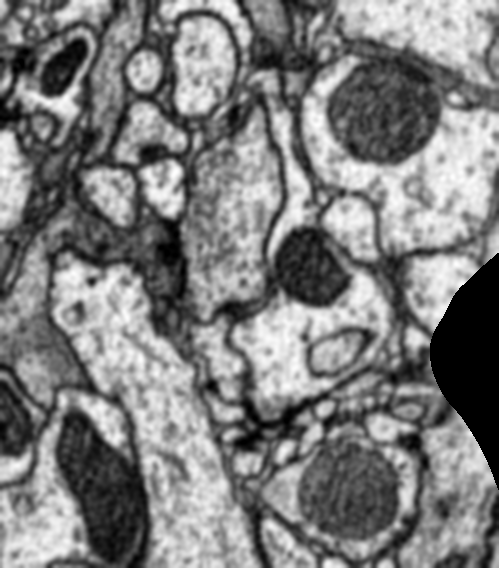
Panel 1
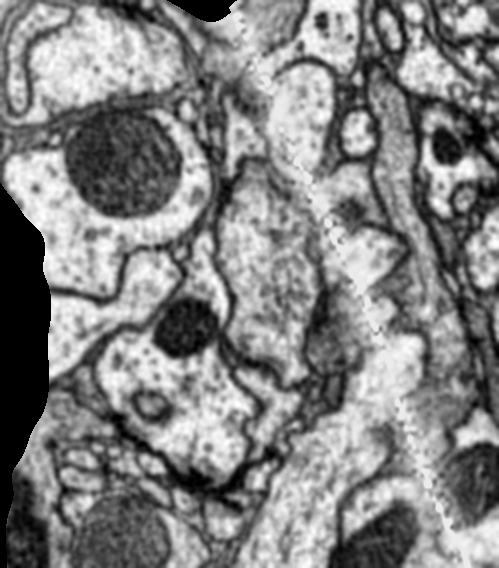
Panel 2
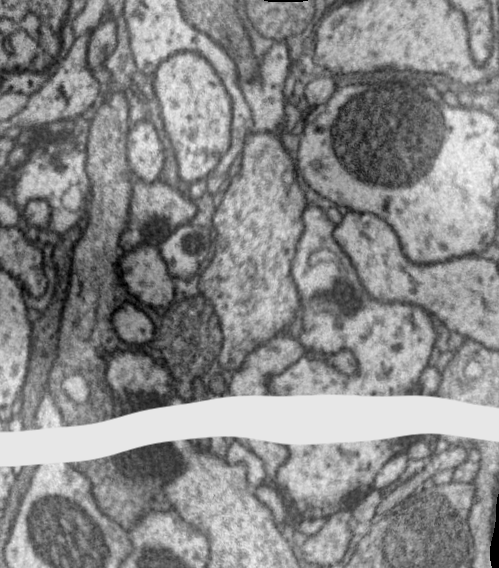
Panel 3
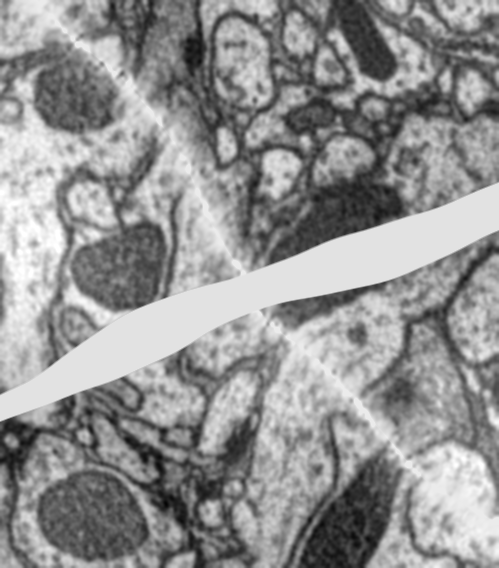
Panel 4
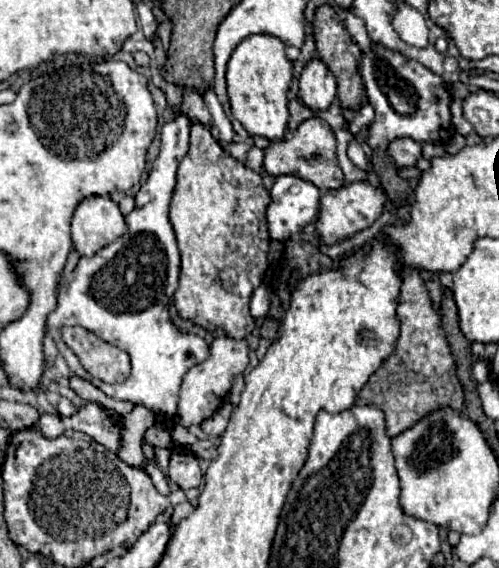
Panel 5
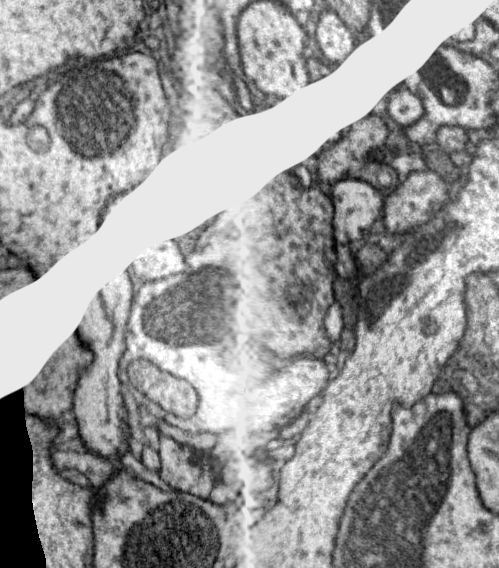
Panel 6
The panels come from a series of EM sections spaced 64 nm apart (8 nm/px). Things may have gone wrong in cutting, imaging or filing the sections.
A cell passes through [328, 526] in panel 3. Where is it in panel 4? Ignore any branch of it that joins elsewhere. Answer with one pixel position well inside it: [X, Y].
[210, 512]

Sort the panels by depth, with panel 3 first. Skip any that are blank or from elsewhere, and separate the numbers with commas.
3, 2, 1, 5, 6, 4

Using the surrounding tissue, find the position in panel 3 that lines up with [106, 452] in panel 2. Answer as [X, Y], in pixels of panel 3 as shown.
[432, 453]

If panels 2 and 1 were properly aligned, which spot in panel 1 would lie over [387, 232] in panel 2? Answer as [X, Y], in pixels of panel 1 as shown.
[106, 171]

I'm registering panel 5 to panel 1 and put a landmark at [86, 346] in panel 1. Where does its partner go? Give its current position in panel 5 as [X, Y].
[352, 371]

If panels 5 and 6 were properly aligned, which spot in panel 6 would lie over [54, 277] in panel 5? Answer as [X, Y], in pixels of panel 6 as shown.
[118, 316]

